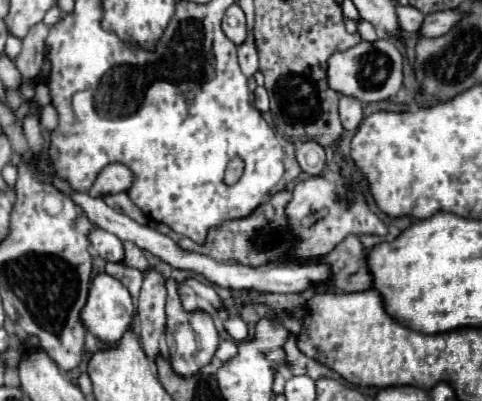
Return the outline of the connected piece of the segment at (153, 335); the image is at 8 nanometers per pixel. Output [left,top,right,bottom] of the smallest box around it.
[136,269,166,359]

